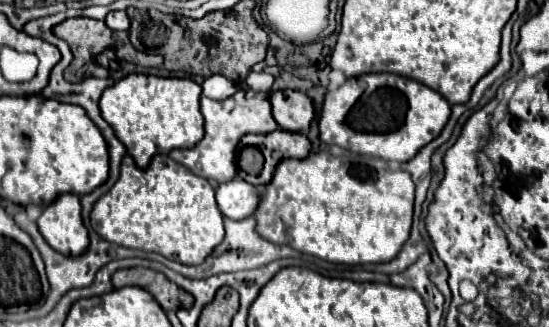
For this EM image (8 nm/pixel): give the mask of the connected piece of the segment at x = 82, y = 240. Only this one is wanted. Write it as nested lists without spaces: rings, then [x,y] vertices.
[[[59,195],[43,209],[37,227],[45,241],[63,255],[81,255],[89,245],[77,195]]]

